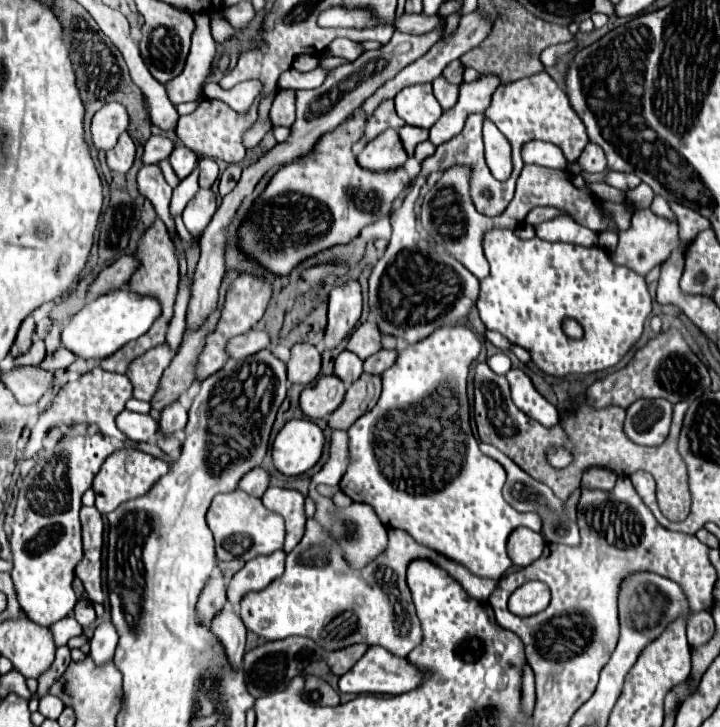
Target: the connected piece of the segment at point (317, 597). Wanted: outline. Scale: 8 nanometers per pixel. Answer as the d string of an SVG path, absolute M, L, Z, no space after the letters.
M310 518L306 522L304 538L286 558L286 572L264 590L248 592L242 598L242 620L248 630L268 640L306 636L320 648L328 650L340 650L350 644L364 642L368 646L382 646L394 654L408 656L422 640L420 622L406 586L406 566L414 558L428 558L436 566L444 568L482 602L486 602L498 586L498 580L480 578L468 572L462 564L418 544L406 530L396 528L388 528L386 550L364 568L356 570L346 562L336 538L316 518Z

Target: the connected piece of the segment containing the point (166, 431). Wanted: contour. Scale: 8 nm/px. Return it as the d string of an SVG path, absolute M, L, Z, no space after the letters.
M174 402L174 406L168 406L166 410L162 410L160 430L164 436L170 436L176 432L176 428L185 428L187 421L187 411L180 406L180 402Z

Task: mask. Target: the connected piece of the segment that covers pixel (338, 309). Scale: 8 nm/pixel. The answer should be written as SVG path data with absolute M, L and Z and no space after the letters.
M350 280L330 292L328 326L324 334L324 348L336 348L350 330L358 324L362 314L362 292L356 280Z

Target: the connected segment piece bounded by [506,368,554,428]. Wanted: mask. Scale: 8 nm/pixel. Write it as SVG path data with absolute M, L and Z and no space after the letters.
M512 368L506 378L510 382L514 404L542 426L554 426L554 406L534 388L532 380L518 368Z

